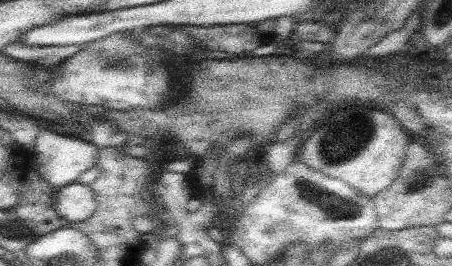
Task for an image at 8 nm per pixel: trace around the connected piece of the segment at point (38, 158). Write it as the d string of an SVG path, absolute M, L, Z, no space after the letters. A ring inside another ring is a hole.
M39 128L35 141L35 163L41 179L47 181L57 191L59 188L71 182L77 182L77 179L98 160L98 149L94 143L83 140L75 131L70 131L69 136L57 134L56 132Z

